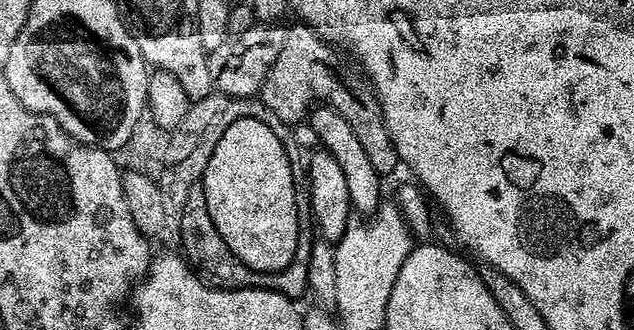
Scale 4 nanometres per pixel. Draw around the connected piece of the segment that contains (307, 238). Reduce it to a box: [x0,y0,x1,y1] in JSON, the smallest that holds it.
[122,98,317,300]

